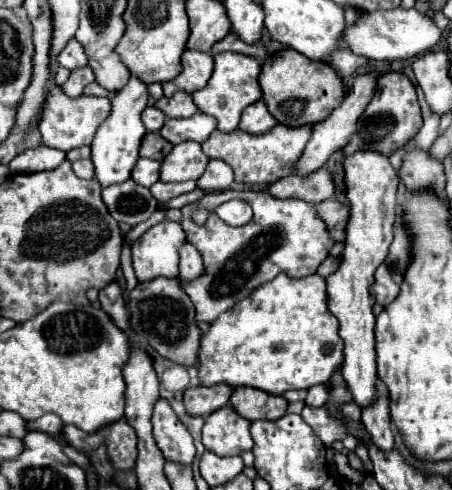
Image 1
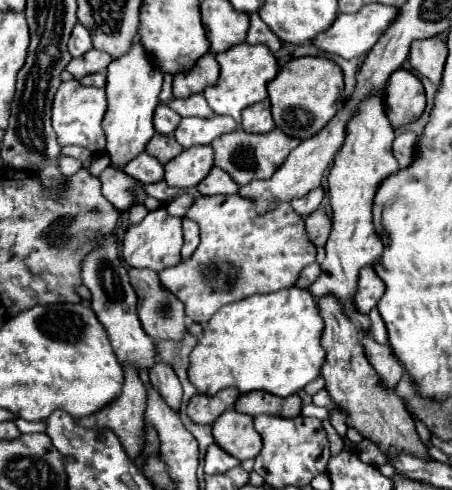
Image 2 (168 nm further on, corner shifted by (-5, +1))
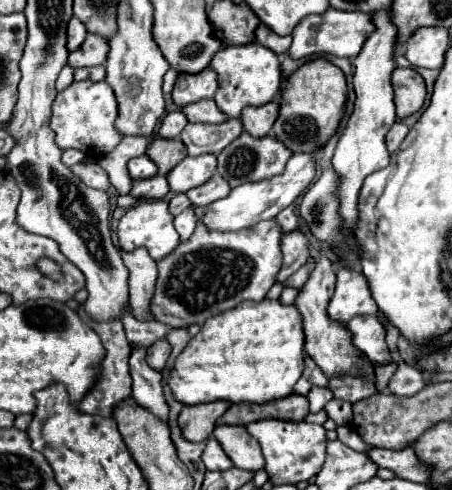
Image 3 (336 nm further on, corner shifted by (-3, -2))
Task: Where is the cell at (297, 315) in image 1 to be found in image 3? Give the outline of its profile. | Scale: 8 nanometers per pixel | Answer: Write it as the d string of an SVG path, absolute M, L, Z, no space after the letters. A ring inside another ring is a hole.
M264 299L260 303L244 301L234 309L210 317L196 337L190 339L186 349L178 355L174 369L170 371L170 389L180 403L198 405L218 399L228 399L232 403L266 403L292 395L296 381L302 377L304 369L304 331L302 315L294 305L282 305L282 301Z

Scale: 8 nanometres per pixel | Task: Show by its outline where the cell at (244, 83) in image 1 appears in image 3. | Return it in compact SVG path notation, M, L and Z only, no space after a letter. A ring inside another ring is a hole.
M248 43L240 47L234 45L222 47L214 55L210 67L218 75L218 89L214 93L214 103L218 103L218 109L226 117L240 117L240 111L244 107L268 103L280 91L280 61L270 49L258 43Z

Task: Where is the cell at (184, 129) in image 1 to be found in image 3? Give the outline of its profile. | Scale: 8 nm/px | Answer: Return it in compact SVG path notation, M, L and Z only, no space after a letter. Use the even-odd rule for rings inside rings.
M228 119L218 125L208 123L188 123L180 133L182 143L188 149L188 155L218 155L226 145L230 145L242 133L240 119Z

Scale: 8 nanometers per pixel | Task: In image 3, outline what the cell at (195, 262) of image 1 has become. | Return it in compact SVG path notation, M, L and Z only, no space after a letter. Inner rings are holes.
M188 207L186 211L182 211L176 219L174 219L176 231L180 235L180 241L188 241L196 229L196 217L194 217L194 209Z

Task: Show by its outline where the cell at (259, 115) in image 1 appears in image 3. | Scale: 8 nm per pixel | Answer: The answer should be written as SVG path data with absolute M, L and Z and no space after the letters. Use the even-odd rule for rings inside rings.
M270 101L260 107L246 107L242 111L242 125L244 131L254 137L266 137L272 131L272 125L278 117L278 101Z

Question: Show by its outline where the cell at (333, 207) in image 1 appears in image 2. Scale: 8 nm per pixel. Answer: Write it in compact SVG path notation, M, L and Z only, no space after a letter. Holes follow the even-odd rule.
M316 210L316 212L308 214L308 218L304 218L306 236L310 238L310 242L314 246L324 246L324 242L328 240L328 234L330 234L330 226L332 226L330 218L322 210Z

